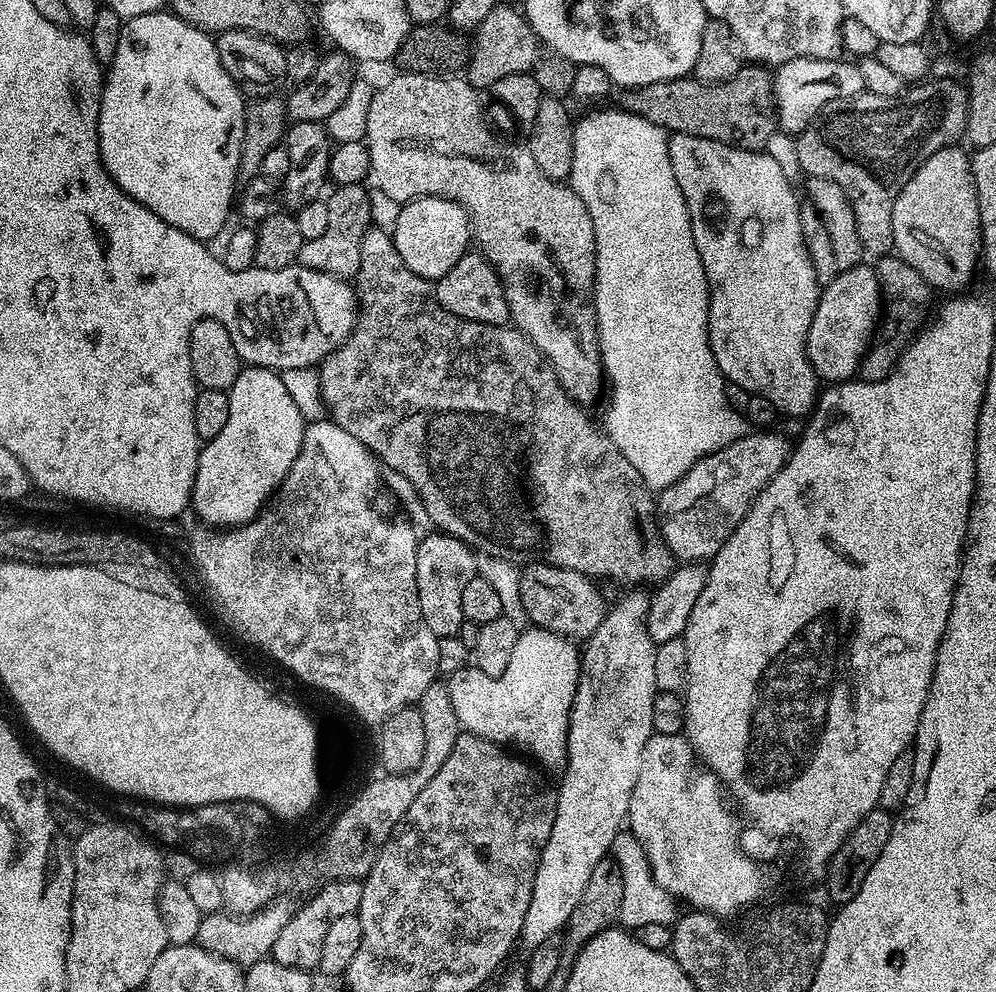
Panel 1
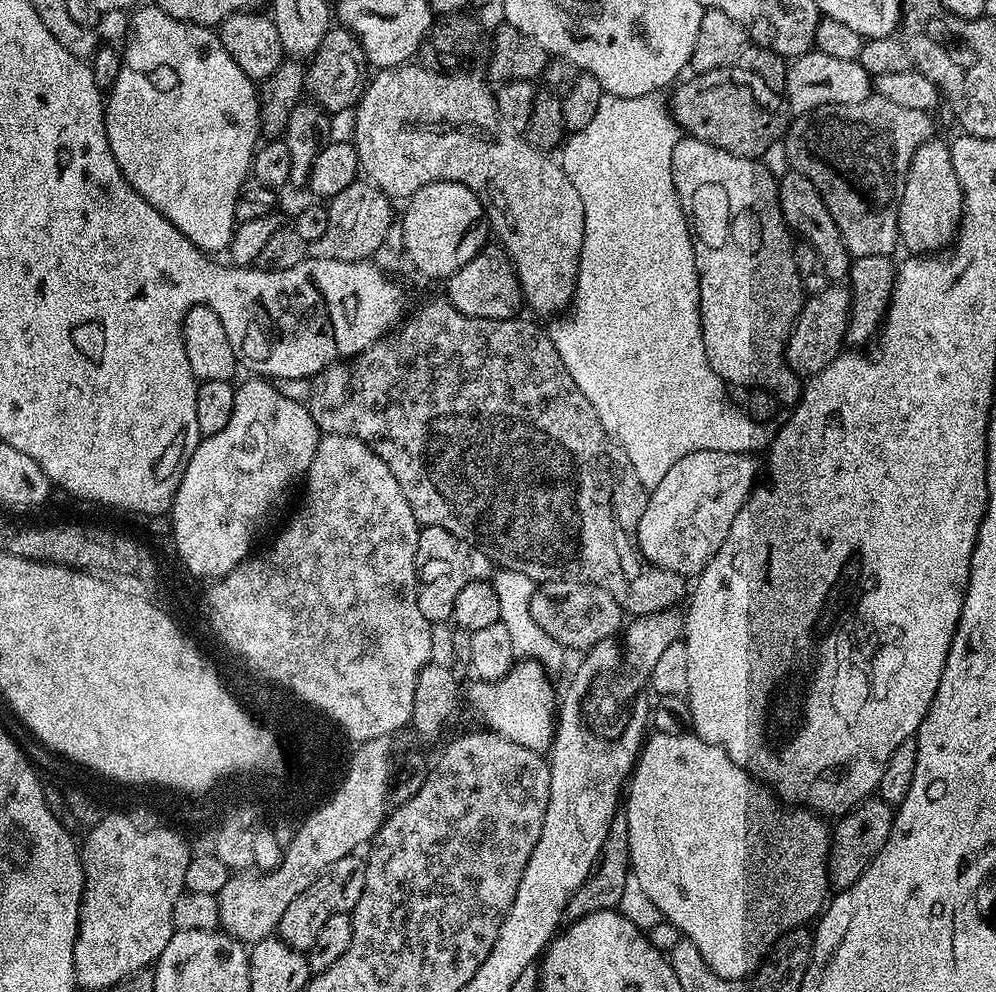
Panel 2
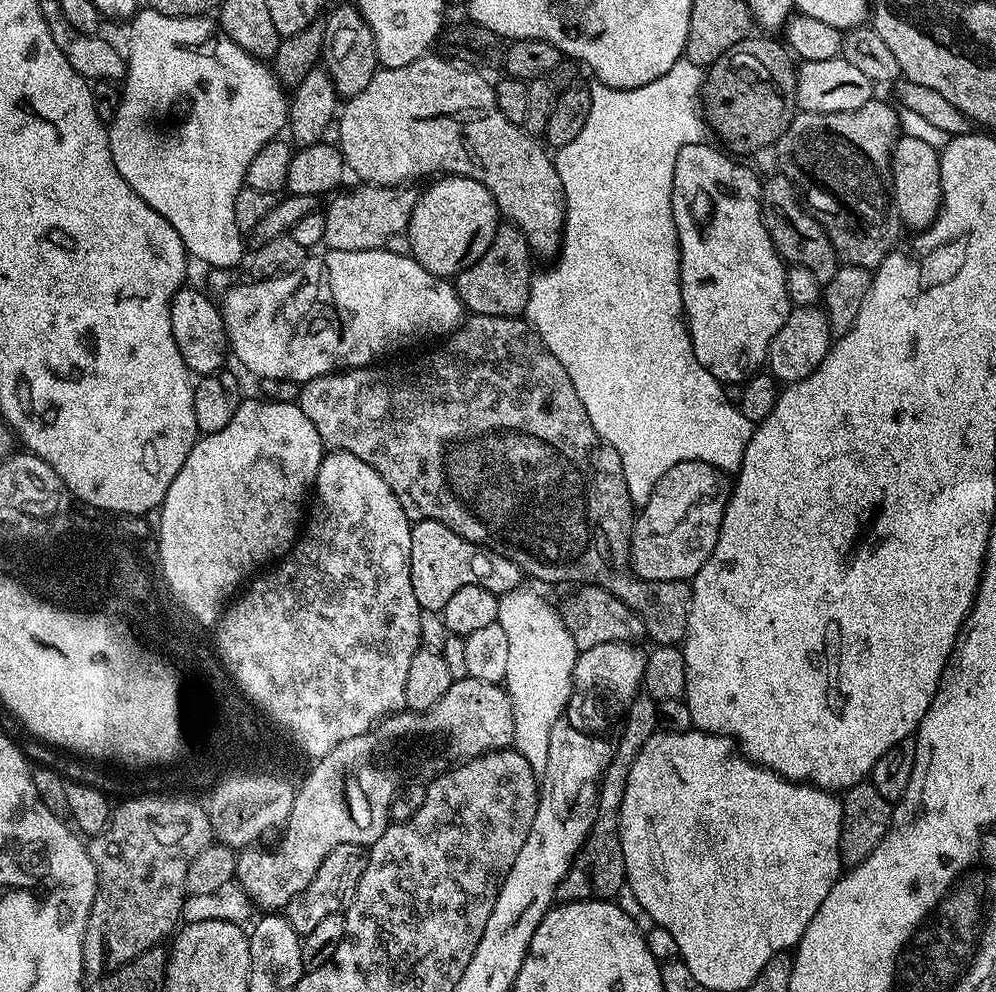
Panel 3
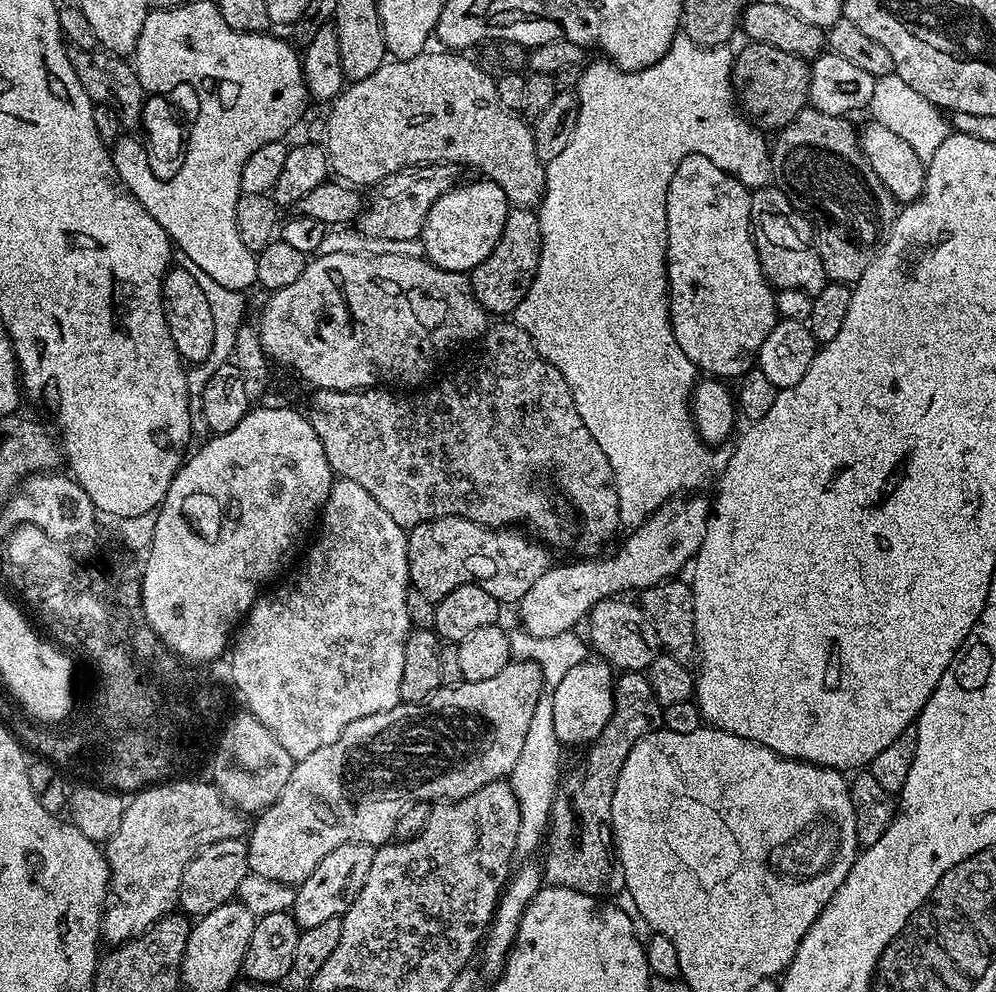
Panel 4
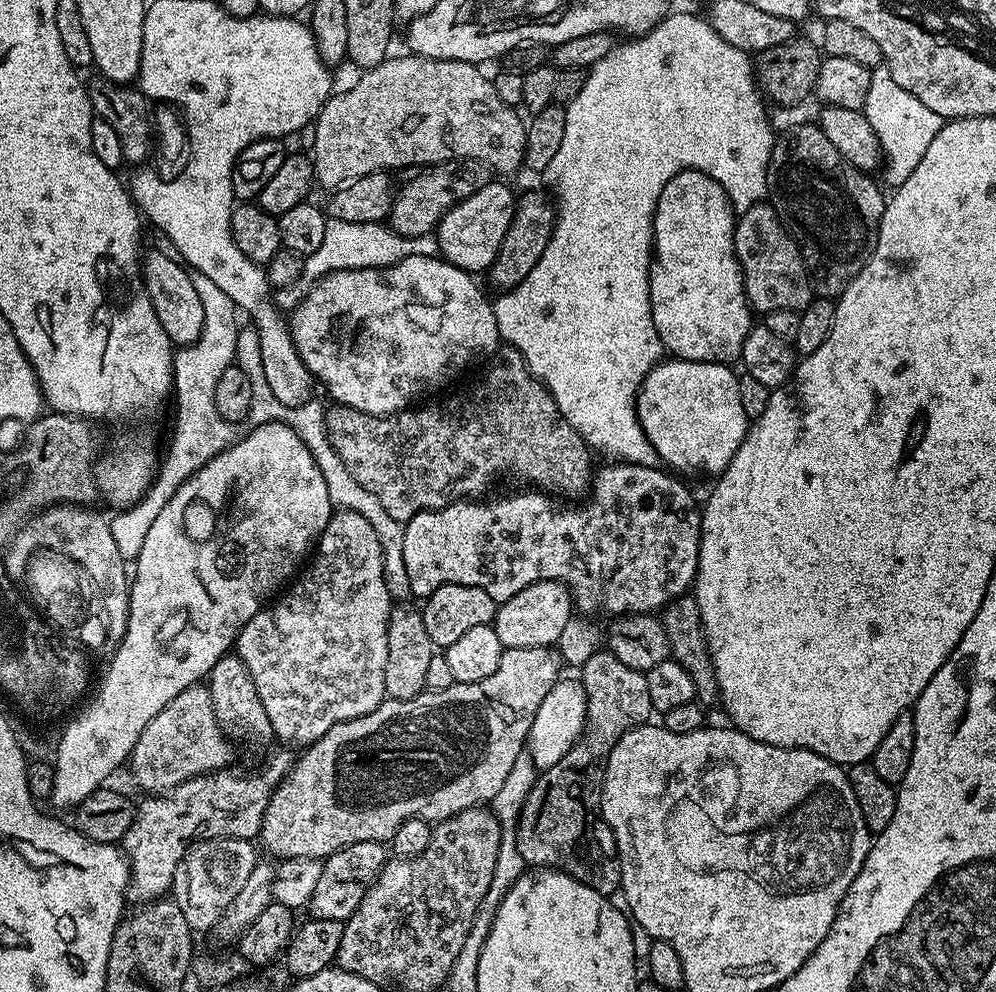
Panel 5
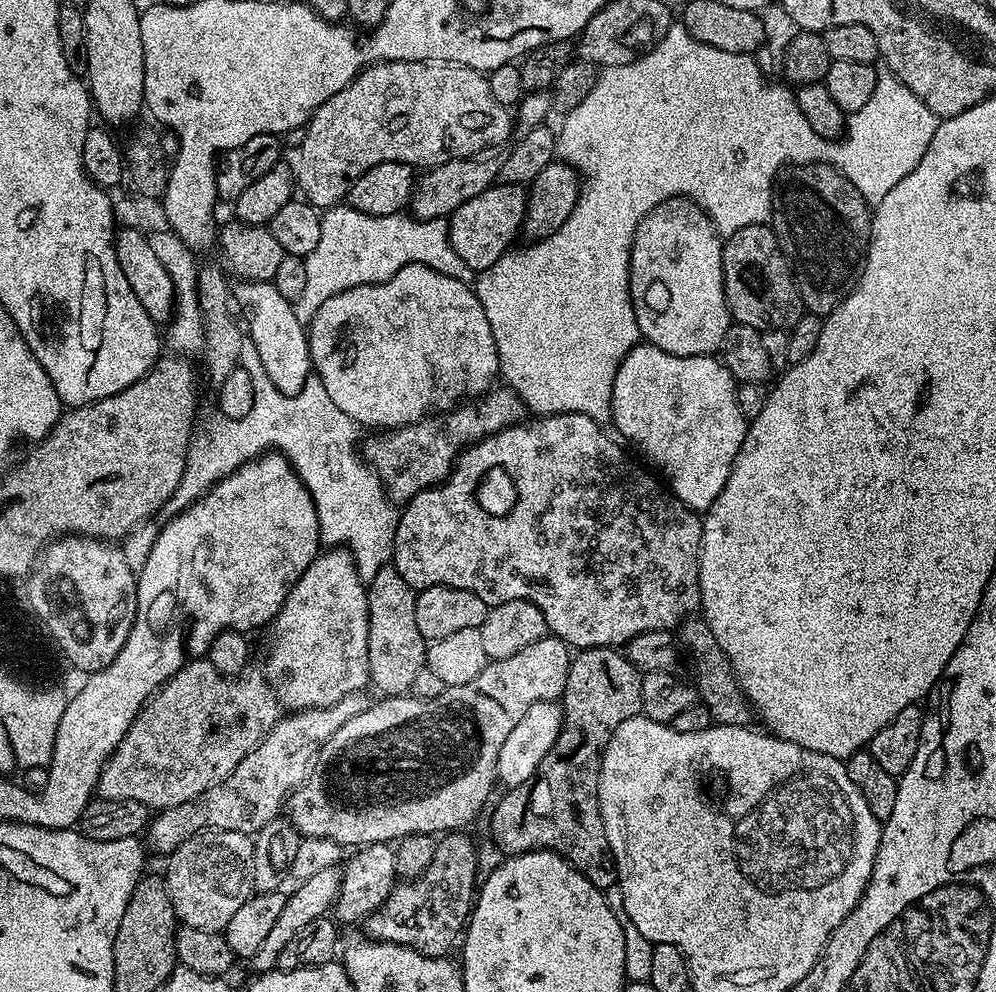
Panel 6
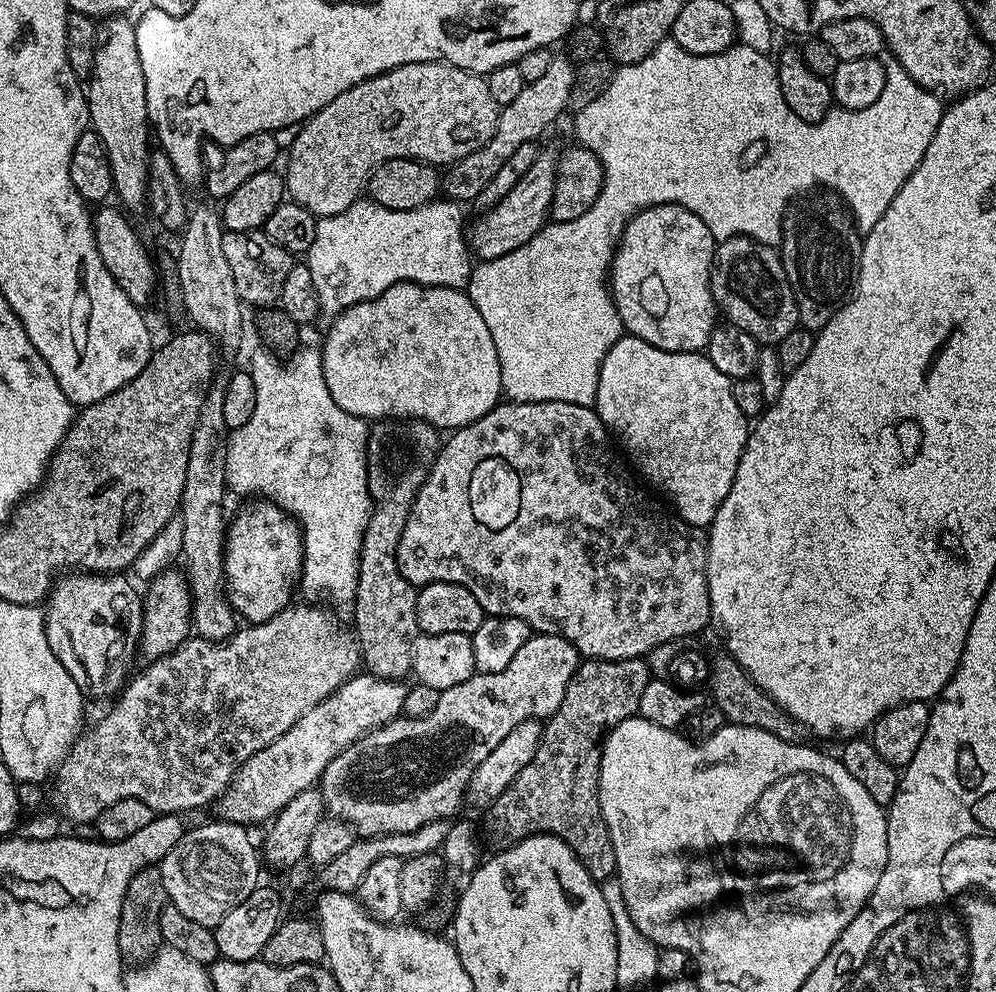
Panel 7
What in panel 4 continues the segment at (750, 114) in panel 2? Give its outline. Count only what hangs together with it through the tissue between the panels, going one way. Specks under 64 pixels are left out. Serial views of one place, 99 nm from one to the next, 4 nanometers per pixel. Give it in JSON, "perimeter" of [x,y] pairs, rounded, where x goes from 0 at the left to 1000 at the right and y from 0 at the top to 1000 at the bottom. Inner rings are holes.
{"perimeter":[[[748,43],[744,52],[738,53],[735,63],[735,91],[738,104],[744,114],[763,131],[782,131],[791,126],[811,105],[811,88],[813,87],[813,65],[804,56],[789,54],[772,44]]]}

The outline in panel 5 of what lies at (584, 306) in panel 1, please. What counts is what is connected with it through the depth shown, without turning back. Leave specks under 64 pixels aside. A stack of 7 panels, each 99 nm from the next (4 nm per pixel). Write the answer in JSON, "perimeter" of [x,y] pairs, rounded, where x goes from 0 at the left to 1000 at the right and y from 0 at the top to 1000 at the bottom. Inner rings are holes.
{"perimeter":[[[417,54],[405,55],[395,55],[380,67],[362,72],[358,85],[351,86],[346,93],[338,92],[329,98],[312,130],[313,176],[320,189],[322,185],[328,192],[336,192],[367,175],[410,169],[413,165],[444,165],[455,159],[481,163],[502,173],[523,172],[529,139],[527,122],[522,122],[518,114],[521,112],[515,106],[500,99],[494,81],[486,78],[479,66],[459,60],[437,60]]]}

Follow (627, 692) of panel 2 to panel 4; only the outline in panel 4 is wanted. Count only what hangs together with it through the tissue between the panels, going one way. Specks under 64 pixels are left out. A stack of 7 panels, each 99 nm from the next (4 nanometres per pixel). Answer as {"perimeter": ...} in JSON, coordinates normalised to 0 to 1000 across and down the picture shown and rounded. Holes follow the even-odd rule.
{"perimeter":[[[587,663],[580,671],[575,671],[560,692],[553,695],[552,705],[556,720],[556,740],[563,751],[582,750],[597,746],[616,716],[616,673],[605,663]]]}

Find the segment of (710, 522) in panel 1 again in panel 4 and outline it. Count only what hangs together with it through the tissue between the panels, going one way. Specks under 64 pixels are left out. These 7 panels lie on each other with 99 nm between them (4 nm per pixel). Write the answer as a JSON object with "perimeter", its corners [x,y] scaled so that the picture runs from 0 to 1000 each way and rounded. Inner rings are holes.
{"perimeter":[[[703,498],[692,499],[695,500],[692,504],[676,502],[664,508],[646,528],[630,537],[627,553],[603,569],[597,569],[599,566],[594,563],[582,563],[574,567],[578,569],[550,572],[548,579],[544,579],[520,607],[525,636],[540,643],[575,636],[577,629],[582,624],[583,628],[600,606],[631,599],[634,593],[655,593],[676,584],[687,572],[688,576],[709,542],[713,519],[712,505],[699,499]]]}

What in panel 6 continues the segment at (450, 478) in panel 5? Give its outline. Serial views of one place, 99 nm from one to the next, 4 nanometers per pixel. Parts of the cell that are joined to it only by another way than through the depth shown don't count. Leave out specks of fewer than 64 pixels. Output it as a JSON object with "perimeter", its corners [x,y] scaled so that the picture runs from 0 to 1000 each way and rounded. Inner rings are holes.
{"perimeter":[[[509,390],[500,391],[487,395],[477,405],[463,406],[453,415],[434,417],[418,427],[405,427],[403,431],[382,433],[366,448],[364,445],[364,463],[386,487],[386,495],[395,509],[405,510],[424,494],[446,487],[467,452],[527,422],[527,405]]]}

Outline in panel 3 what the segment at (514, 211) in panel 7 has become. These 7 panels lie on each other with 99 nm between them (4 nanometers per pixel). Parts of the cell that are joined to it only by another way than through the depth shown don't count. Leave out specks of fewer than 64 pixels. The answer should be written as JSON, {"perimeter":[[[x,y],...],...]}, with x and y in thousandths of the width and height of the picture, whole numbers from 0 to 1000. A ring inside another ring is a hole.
{"perimeter":[[[453,175],[434,184],[438,183],[418,199],[416,216],[412,216],[408,235],[410,249],[412,257],[428,272],[432,272],[432,276],[457,280],[464,272],[480,264],[484,256],[488,256],[498,238],[498,231],[504,225],[504,219],[492,192],[484,188],[484,183]]]}

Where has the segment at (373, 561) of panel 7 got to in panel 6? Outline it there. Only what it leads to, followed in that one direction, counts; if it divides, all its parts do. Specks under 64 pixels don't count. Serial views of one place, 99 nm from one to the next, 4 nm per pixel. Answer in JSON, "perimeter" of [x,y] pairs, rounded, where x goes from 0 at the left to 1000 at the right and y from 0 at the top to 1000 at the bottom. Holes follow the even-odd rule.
{"perimeter":[[[387,571],[372,582],[369,594],[369,670],[371,671],[371,690],[386,702],[404,702],[413,699],[416,683],[420,675],[428,671],[430,649],[420,635],[420,626],[416,619],[419,594],[413,593],[399,579],[397,573]]]}

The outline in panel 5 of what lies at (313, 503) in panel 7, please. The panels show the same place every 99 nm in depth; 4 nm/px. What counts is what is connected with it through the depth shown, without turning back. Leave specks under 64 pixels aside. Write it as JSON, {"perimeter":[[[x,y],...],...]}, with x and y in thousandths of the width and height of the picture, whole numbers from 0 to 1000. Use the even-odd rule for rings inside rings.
{"perimeter":[[[242,330],[239,337],[239,349],[237,350],[236,370],[247,373],[247,381],[251,381],[251,393],[253,394],[253,413],[251,423],[254,428],[258,427],[289,427],[307,446],[311,458],[315,458],[315,466],[319,466],[319,474],[323,474],[323,482],[327,482],[327,494],[331,494],[331,502],[338,513],[347,516],[358,516],[376,530],[376,538],[380,538],[380,546],[384,550],[384,563],[386,564],[386,582],[390,588],[390,594],[394,596],[394,604],[398,607],[406,607],[414,601],[412,595],[412,583],[408,583],[408,571],[404,567],[404,542],[406,541],[406,528],[401,524],[392,522],[388,514],[384,514],[384,506],[367,494],[367,490],[361,489],[347,474],[347,466],[339,462],[335,450],[329,441],[325,417],[326,408],[321,408],[317,401],[307,404],[303,409],[298,411],[288,411],[275,401],[275,396],[271,393],[271,388],[267,386],[267,377],[263,377],[263,353],[259,345],[259,337],[256,330]]]}

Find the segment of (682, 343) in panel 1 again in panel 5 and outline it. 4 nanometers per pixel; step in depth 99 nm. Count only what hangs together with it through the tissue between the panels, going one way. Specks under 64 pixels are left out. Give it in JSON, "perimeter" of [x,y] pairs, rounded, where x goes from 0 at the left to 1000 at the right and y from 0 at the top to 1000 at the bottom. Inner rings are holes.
{"perimeter":[[[679,10],[672,11],[671,15],[663,20],[652,32],[648,32],[645,36],[632,39],[631,44],[619,43],[612,50],[612,54],[608,54],[608,58],[604,58],[599,63],[596,68],[589,70],[586,82],[584,83],[584,91],[580,91],[580,99],[576,99],[566,109],[567,115],[567,131],[565,132],[564,144],[561,145],[560,155],[556,156],[552,165],[548,167],[544,174],[544,180],[551,185],[552,189],[558,193],[556,197],[556,209],[558,212],[558,227],[554,233],[552,244],[548,248],[548,252],[544,252],[544,260],[540,260],[540,268],[536,268],[536,272],[532,272],[532,276],[528,276],[528,280],[524,280],[524,284],[520,284],[515,290],[503,293],[502,299],[497,299],[494,311],[496,313],[496,321],[500,325],[500,333],[502,334],[502,342],[509,350],[518,351],[520,357],[528,365],[530,376],[536,382],[541,383],[543,387],[549,391],[550,396],[556,401],[556,405],[562,414],[562,421],[568,425],[572,425],[572,429],[581,440],[585,440],[586,447],[590,449],[591,453],[603,456],[604,459],[610,460],[611,465],[626,466],[628,468],[653,468],[658,469],[661,461],[659,455],[653,450],[653,446],[649,442],[649,438],[645,433],[645,429],[639,420],[639,399],[643,396],[643,387],[649,381],[651,374],[659,367],[663,366],[665,360],[668,358],[669,352],[665,341],[661,341],[661,333],[657,333],[657,321],[655,320],[655,309],[653,308],[653,284],[651,283],[651,268],[653,265],[653,235],[655,232],[655,217],[659,211],[661,200],[665,196],[665,188],[669,188],[669,183],[673,183],[673,179],[677,179],[677,175],[687,172],[688,169],[696,169],[702,173],[709,174],[713,179],[720,181],[724,188],[729,192],[731,201],[735,204],[736,211],[746,212],[764,205],[768,201],[771,193],[771,161],[775,157],[775,146],[777,144],[777,136],[775,137],[775,129],[771,126],[771,113],[767,110],[768,102],[765,100],[764,90],[761,88],[760,78],[757,76],[757,60],[754,55],[745,50],[741,50],[741,46],[733,46],[733,42],[729,42],[729,38],[725,38],[718,30],[711,25],[710,19],[706,15],[698,16],[695,12],[679,12]]]}

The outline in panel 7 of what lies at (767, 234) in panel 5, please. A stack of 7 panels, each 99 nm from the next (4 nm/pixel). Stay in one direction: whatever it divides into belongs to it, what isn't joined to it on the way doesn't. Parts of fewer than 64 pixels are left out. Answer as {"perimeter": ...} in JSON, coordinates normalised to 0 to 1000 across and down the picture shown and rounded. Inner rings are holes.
{"perimeter":[[[734,238],[732,242],[724,242],[719,247],[719,255],[715,261],[713,272],[713,292],[722,318],[727,319],[734,330],[745,333],[756,339],[767,349],[778,349],[789,337],[793,337],[803,325],[801,308],[795,295],[793,284],[789,280],[787,266],[783,263],[782,253],[778,249],[763,246],[751,238]]]}

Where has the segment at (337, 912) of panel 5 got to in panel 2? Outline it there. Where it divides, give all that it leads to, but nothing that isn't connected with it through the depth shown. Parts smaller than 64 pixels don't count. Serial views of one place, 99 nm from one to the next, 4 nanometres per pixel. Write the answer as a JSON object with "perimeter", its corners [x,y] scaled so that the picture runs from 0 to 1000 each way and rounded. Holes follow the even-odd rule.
{"perimeter":[[[354,861],[347,865],[339,865],[322,881],[291,913],[287,913],[283,921],[283,929],[279,929],[277,940],[280,947],[286,948],[292,956],[308,962],[311,954],[315,954],[315,949],[319,947],[319,941],[323,938],[323,932],[337,919],[352,920],[353,914],[363,905],[363,897],[367,893],[367,867],[364,862]]]}

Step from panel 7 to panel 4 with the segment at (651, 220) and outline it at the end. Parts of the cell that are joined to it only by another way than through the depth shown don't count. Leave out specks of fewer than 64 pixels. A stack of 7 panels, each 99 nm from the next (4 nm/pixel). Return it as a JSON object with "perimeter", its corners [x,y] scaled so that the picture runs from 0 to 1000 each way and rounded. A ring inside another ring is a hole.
{"perimeter":[[[694,153],[692,157],[687,157],[685,163],[677,171],[673,179],[673,188],[669,192],[669,204],[667,205],[667,232],[666,241],[671,241],[671,251],[667,258],[671,261],[671,270],[669,266],[669,281],[671,283],[671,316],[673,325],[677,333],[677,341],[681,349],[685,349],[685,357],[697,365],[704,376],[710,377],[715,381],[731,381],[727,379],[736,379],[742,381],[752,374],[754,365],[756,366],[757,357],[762,356],[765,345],[773,337],[773,333],[779,326],[781,320],[779,317],[779,294],[767,278],[767,273],[761,260],[759,245],[755,242],[755,221],[753,220],[753,204],[755,203],[755,194],[745,183],[741,183],[739,177],[734,177],[732,173],[726,173],[713,159],[709,159],[700,153]]]}

